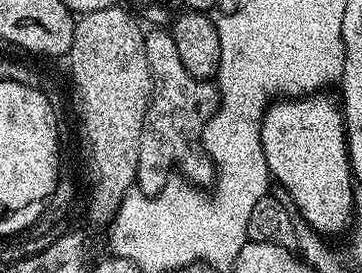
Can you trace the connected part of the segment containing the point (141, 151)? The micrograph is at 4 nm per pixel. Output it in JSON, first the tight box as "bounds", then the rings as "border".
{"bounds":[136,29,220,194],"border":[[[149,29],[144,36],[146,44],[146,60],[150,60],[150,76],[152,77],[152,99],[146,112],[146,120],[142,128],[142,140],[138,148],[138,172],[136,186],[143,194],[157,194],[160,189],[173,177],[172,169],[177,166],[179,173],[187,181],[200,188],[208,188],[214,182],[214,167],[208,155],[204,153],[202,139],[204,126],[212,119],[212,114],[220,104],[219,89],[211,81],[195,78],[182,68],[182,59],[178,56],[178,47],[175,46],[171,33],[167,29]]]}

